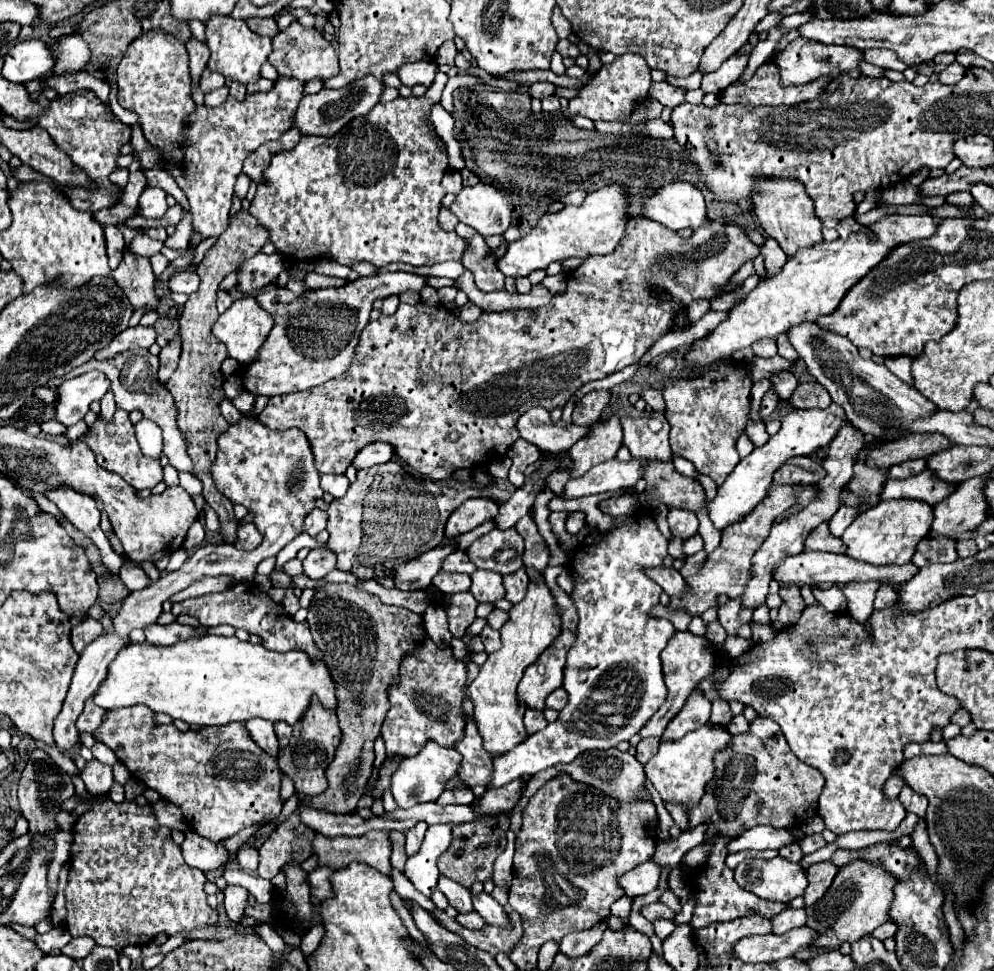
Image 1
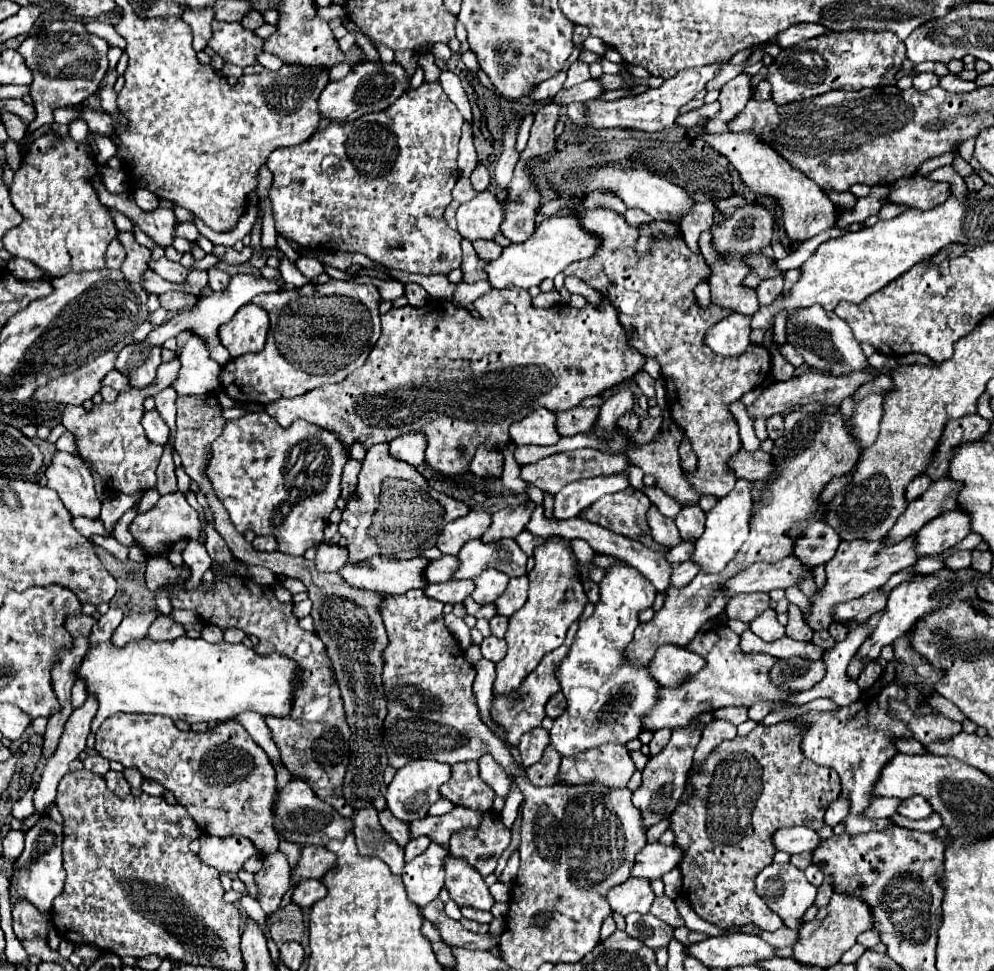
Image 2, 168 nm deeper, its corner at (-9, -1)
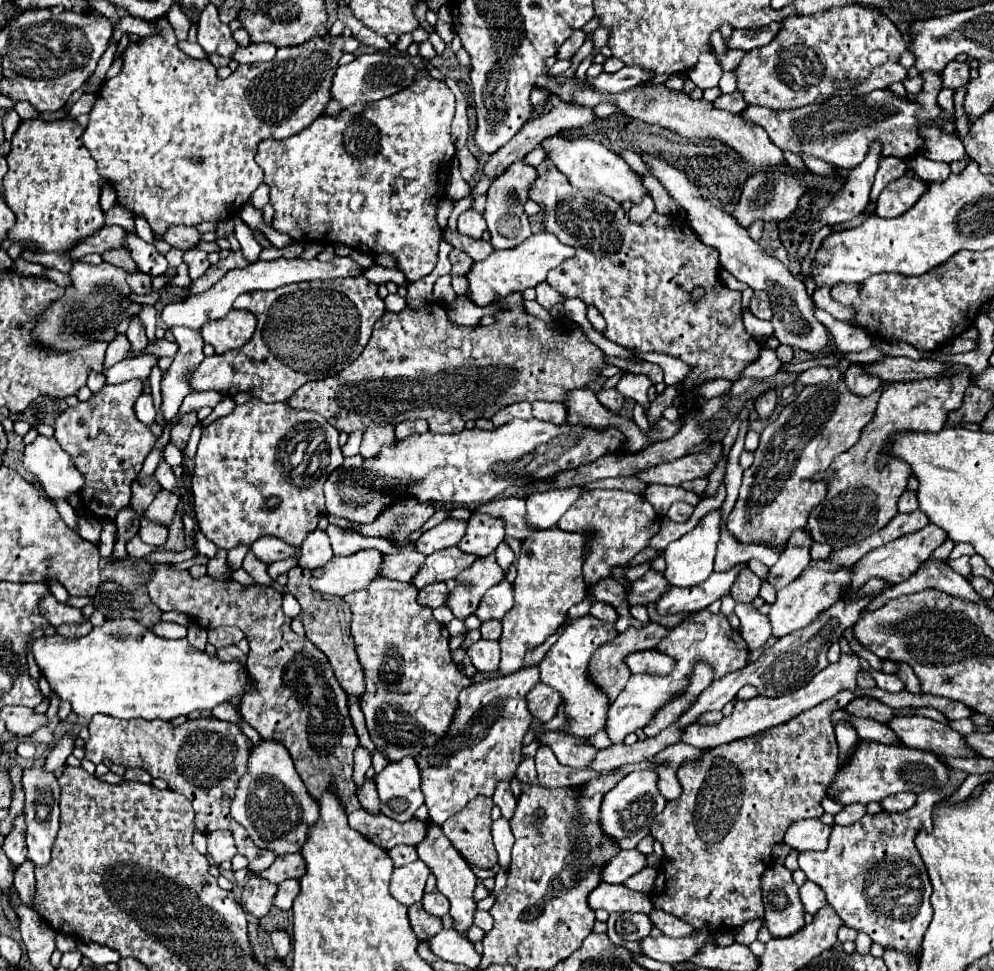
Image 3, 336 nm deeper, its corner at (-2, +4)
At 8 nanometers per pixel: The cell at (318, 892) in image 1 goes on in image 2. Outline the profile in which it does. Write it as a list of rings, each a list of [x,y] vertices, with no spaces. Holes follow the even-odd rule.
[[[304,880],[302,884],[298,884],[292,892],[292,904],[300,906],[300,908],[310,908],[314,902],[318,902],[322,898],[322,894],[326,894],[326,888],[320,880]]]

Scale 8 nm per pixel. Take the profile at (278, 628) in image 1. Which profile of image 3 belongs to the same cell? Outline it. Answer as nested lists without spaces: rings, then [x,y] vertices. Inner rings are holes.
[[[171,563],[153,565],[147,591],[161,611],[187,613],[191,623],[205,629],[231,625],[245,633],[251,647],[247,669],[253,685],[241,699],[239,709],[243,719],[265,741],[277,741],[287,747],[295,769],[313,799],[319,799],[327,789],[335,789],[349,825],[383,849],[391,849],[399,843],[419,845],[425,839],[429,821],[411,819],[399,823],[385,815],[371,815],[361,807],[351,779],[353,751],[359,745],[359,739],[349,717],[347,695],[337,683],[325,653],[311,645],[307,637],[293,633],[291,619],[285,617],[281,609],[283,595],[279,591],[263,585],[241,585],[235,579],[219,581],[209,575],[191,577],[187,569],[173,569]]]

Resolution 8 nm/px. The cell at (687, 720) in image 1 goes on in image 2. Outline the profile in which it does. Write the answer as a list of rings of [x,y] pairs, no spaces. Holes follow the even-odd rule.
[[[702,726],[676,728],[672,732],[670,742],[664,746],[664,750],[648,760],[646,768],[642,770],[642,784],[632,794],[632,802],[634,802],[634,806],[638,806],[638,810],[642,814],[642,826],[646,826],[646,828],[654,826],[662,818],[668,818],[674,812],[674,808],[678,806],[678,800],[684,794],[686,776],[692,768],[692,754],[696,750],[700,734],[702,734]]]

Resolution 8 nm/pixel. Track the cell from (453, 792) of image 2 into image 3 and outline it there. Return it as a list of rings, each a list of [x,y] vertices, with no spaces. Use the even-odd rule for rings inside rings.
[[[523,667],[519,673],[489,679],[483,683],[475,683],[463,693],[459,693],[459,713],[455,715],[455,725],[451,725],[451,733],[437,745],[431,745],[431,749],[423,749],[423,753],[417,757],[421,773],[423,773],[423,785],[421,791],[425,795],[425,805],[429,807],[429,819],[437,825],[443,825],[451,815],[459,813],[469,801],[473,801],[479,795],[491,797],[495,791],[495,781],[509,781],[515,775],[515,769],[519,765],[521,749],[523,749],[523,737],[531,727],[531,713],[527,709],[527,693],[539,683],[539,667]]]

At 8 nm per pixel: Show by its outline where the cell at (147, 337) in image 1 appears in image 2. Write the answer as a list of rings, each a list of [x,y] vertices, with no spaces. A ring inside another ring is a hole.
[[[236,274],[236,276],[232,276],[232,280],[230,280],[230,284],[228,284],[228,288],[226,288],[224,292],[212,292],[212,294],[208,294],[208,296],[198,298],[198,302],[196,302],[194,308],[174,314],[168,322],[164,322],[162,326],[154,328],[154,330],[148,334],[146,340],[148,340],[150,344],[162,346],[166,338],[172,338],[172,336],[178,336],[178,334],[184,332],[184,330],[190,330],[190,332],[194,332],[194,334],[198,334],[200,338],[206,340],[210,358],[214,358],[218,364],[224,366],[224,364],[230,360],[230,354],[228,354],[228,350],[226,350],[226,348],[220,344],[220,340],[218,340],[218,328],[220,328],[224,322],[228,322],[228,320],[238,312],[238,308],[242,308],[244,304],[248,304],[256,294],[262,294],[262,292],[278,292],[278,290],[282,290],[284,286],[286,286],[286,284],[284,284],[282,280],[266,280],[266,278],[262,278],[262,276],[256,276],[256,278],[254,278],[254,276],[250,276],[250,274]]]

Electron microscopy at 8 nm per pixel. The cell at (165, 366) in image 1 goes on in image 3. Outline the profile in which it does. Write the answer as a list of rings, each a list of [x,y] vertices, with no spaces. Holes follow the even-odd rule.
[[[131,379],[119,385],[105,385],[87,401],[67,407],[55,421],[55,439],[71,453],[75,465],[85,475],[81,493],[83,505],[99,519],[115,519],[117,511],[131,501],[131,483],[143,467],[145,457],[155,447],[155,435],[135,417],[133,405],[143,393],[145,381]]]

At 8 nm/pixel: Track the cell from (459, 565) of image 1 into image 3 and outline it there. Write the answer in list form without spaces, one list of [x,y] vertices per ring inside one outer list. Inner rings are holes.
[[[417,551],[387,555],[387,561],[383,561],[383,577],[391,577],[395,581],[413,581],[425,557],[427,555]]]

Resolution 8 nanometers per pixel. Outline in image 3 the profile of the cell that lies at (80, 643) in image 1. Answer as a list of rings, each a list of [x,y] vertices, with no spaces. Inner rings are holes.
[[[47,597],[47,601],[43,601],[41,609],[43,609],[43,617],[47,617],[47,621],[53,627],[65,625],[65,623],[77,623],[77,625],[81,625],[81,623],[89,621],[81,613],[81,609],[71,607],[71,605],[65,605],[65,603],[59,603],[59,601],[55,601],[55,597]]]

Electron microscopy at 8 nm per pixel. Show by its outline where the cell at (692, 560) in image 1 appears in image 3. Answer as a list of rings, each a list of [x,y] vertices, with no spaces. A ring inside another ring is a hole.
[[[647,571],[639,581],[633,583],[629,595],[631,605],[647,605],[651,601],[659,601],[659,597],[669,589],[669,581],[665,579],[663,571]]]

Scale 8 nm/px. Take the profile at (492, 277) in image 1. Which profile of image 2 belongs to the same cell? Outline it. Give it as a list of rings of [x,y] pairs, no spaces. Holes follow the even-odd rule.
[[[468,240],[462,242],[462,252],[464,252],[464,258],[462,258],[462,280],[466,284],[474,284],[478,280],[486,280],[486,272],[484,272],[484,266],[488,262],[484,262],[482,258],[476,256],[472,244]]]

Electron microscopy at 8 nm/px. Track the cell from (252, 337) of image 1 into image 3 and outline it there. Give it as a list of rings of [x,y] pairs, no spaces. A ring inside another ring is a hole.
[[[231,309],[227,317],[203,325],[201,337],[215,347],[215,353],[225,353],[249,343],[255,333],[255,325],[257,319],[253,313],[245,309]]]

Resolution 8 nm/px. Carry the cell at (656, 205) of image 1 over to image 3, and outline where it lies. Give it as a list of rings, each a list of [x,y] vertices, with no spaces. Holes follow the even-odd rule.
[[[555,135],[551,139],[543,141],[543,147],[547,151],[547,155],[553,159],[555,167],[567,175],[569,183],[575,189],[583,189],[583,191],[597,191],[603,193],[611,199],[615,199],[617,203],[623,201],[631,201],[633,205],[641,203],[641,199],[645,199],[649,195],[649,191],[643,185],[643,177],[639,173],[635,173],[621,155],[613,153],[611,149],[607,149],[605,145],[591,141],[591,139],[565,139],[561,135]]]

